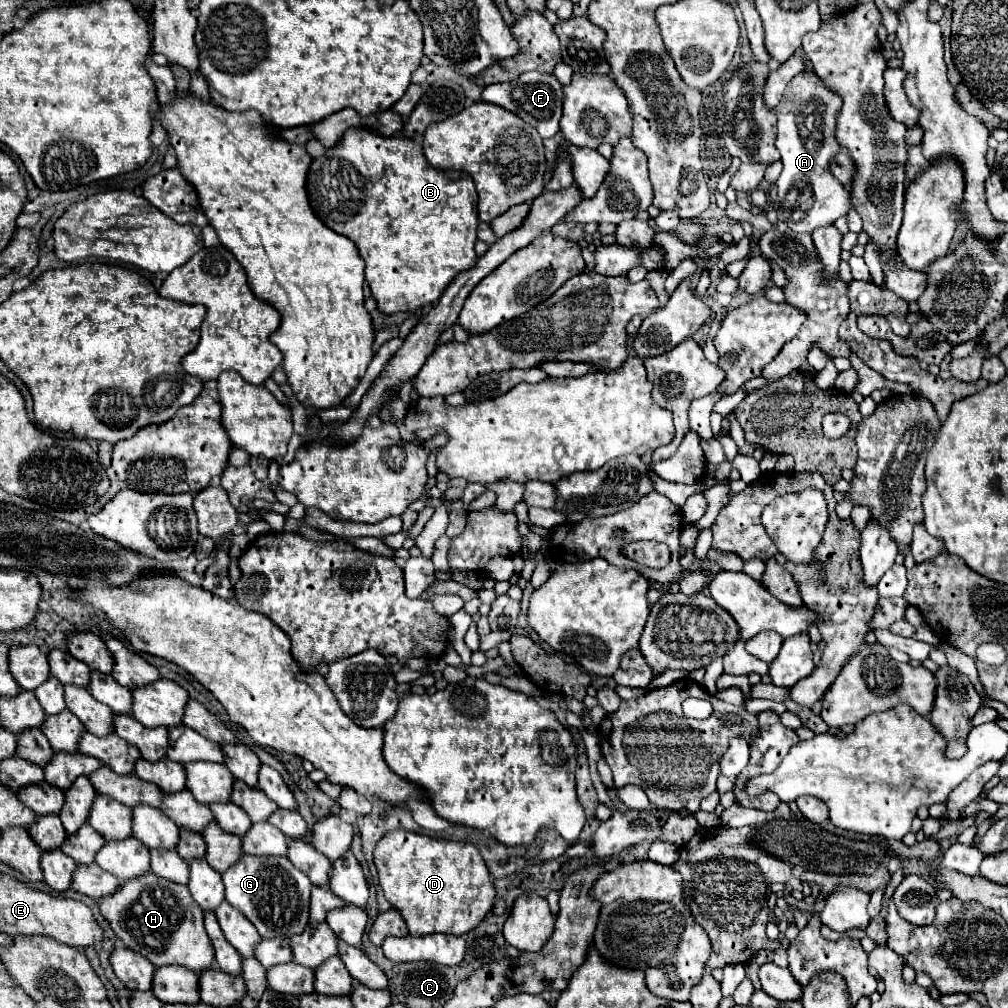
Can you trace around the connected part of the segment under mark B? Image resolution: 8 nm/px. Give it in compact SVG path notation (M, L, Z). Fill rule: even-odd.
M351 129L347 131L347 135L343 137L343 143L339 143L339 147L329 149L325 155L321 155L319 159L313 159L309 173L307 173L307 195L309 195L309 203L311 209L315 211L315 215L335 233L351 239L357 249L361 259L365 261L365 279L371 287L371 293L377 301L377 309L385 315L393 315L393 313L401 313L401 311L417 311L427 303L437 303L439 297L443 295L443 291L447 289L447 285L463 271L475 267L477 263L477 253L475 253L475 241L477 241L477 225L479 225L479 217L477 217L477 189L475 183L471 179L471 175L467 175L465 171L437 171L433 169L425 155L423 149L417 141L407 139L407 137L381 137L369 129Z

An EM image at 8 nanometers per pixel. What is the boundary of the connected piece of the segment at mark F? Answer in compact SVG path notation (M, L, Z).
M529 71L529 73L523 73L517 81L487 85L483 89L481 99L487 103L495 103L499 107L505 107L507 111L519 115L525 123L535 127L543 139L551 139L559 133L563 93L561 93L561 85L555 79L555 75L543 75L537 71Z

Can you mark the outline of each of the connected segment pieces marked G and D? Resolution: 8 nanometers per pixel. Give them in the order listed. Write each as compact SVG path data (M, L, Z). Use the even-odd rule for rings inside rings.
M243 855L231 871L223 873L223 883L225 901L241 911L263 939L289 939L307 929L313 885L289 859L251 859L251 855Z
M405 829L389 831L375 847L375 867L387 901L403 915L409 935L465 935L495 905L495 887L479 849L471 843L431 839Z

